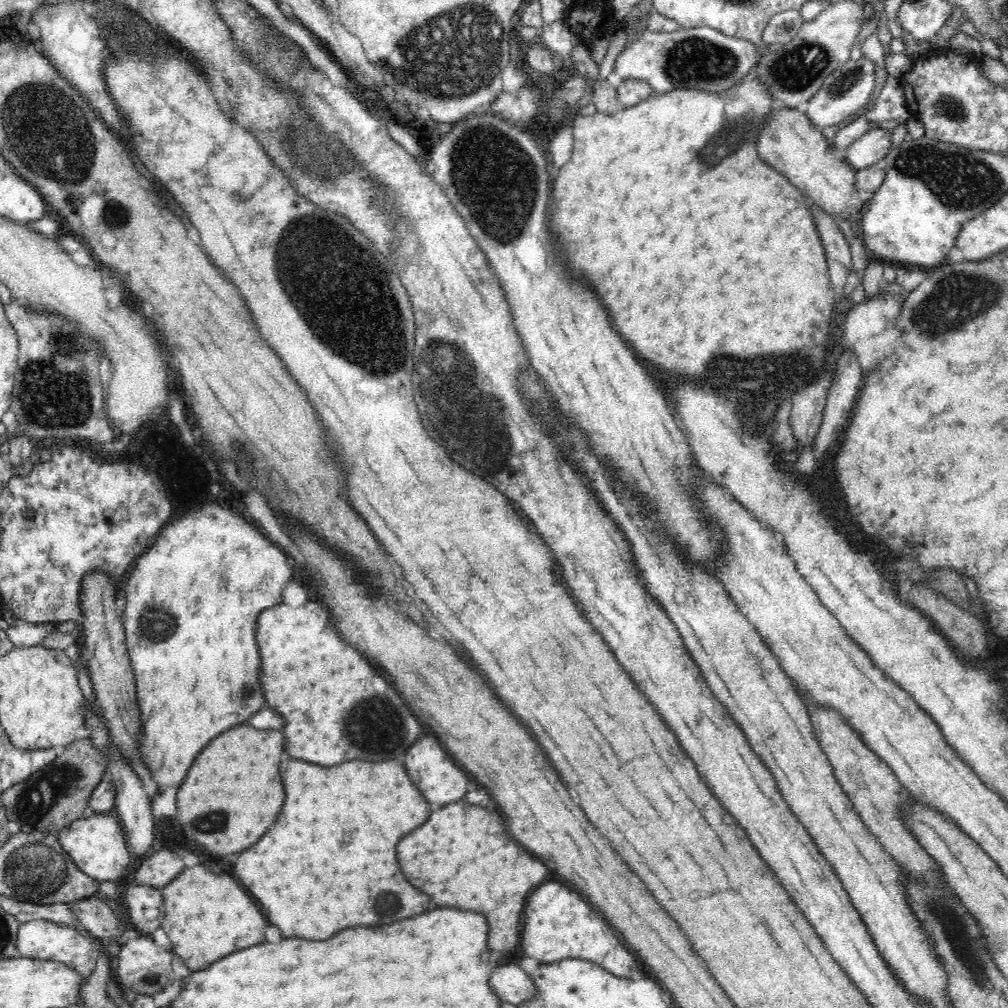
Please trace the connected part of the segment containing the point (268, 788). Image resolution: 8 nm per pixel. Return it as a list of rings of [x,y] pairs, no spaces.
[[[234,726],[214,738],[196,756],[180,786],[178,814],[174,818],[177,821],[180,818],[182,832],[188,838],[196,838],[198,848],[224,858],[256,844],[266,834],[266,828],[276,822],[286,800],[286,788],[280,776],[284,744],[286,738],[278,730]]]

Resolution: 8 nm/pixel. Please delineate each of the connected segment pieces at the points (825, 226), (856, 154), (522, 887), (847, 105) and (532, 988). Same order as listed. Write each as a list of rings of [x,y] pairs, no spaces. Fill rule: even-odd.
[[[813,202],[814,221],[816,221],[816,227],[818,227],[818,233],[820,233],[820,239],[824,243],[824,248],[828,252],[828,258],[842,264],[844,270],[852,271],[852,255],[850,255],[850,246],[844,238],[844,233],[838,227],[836,221],[833,220],[829,214],[820,210],[820,207],[816,207]]]
[[[872,128],[841,153],[844,161],[860,170],[882,160],[892,150],[892,131],[888,128]]]
[[[452,802],[442,810],[432,812],[432,816],[424,826],[418,826],[414,832],[402,838],[398,846],[398,854],[400,854],[400,864],[406,878],[414,886],[420,886],[420,890],[430,894],[438,906],[448,904],[448,906],[460,906],[464,910],[484,910],[492,926],[490,942],[492,942],[492,948],[498,952],[507,952],[518,944],[520,930],[524,926],[524,920],[522,920],[524,898],[530,892],[530,888],[538,886],[544,874],[548,874],[546,864],[528,856],[512,840],[500,814],[488,812],[486,808],[480,808],[480,806],[470,806],[460,802]]]
[[[864,56],[858,60],[848,60],[839,70],[833,72],[819,89],[819,92],[808,101],[810,105],[806,117],[819,130],[846,121],[853,112],[858,111],[871,100],[871,95],[876,91],[875,82],[878,78],[874,61]]]
[[[519,965],[500,966],[500,970],[496,970],[494,976],[496,978],[490,978],[490,985],[503,1002],[526,1004],[538,996],[536,981],[532,981],[528,972]]]

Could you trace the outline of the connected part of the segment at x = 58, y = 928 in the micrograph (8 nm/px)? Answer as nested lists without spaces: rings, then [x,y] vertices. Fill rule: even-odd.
[[[32,920],[32,922],[21,923],[18,928],[16,947],[22,957],[68,963],[85,977],[91,975],[96,968],[100,948],[102,948],[97,942],[84,938],[77,930],[50,920]]]

